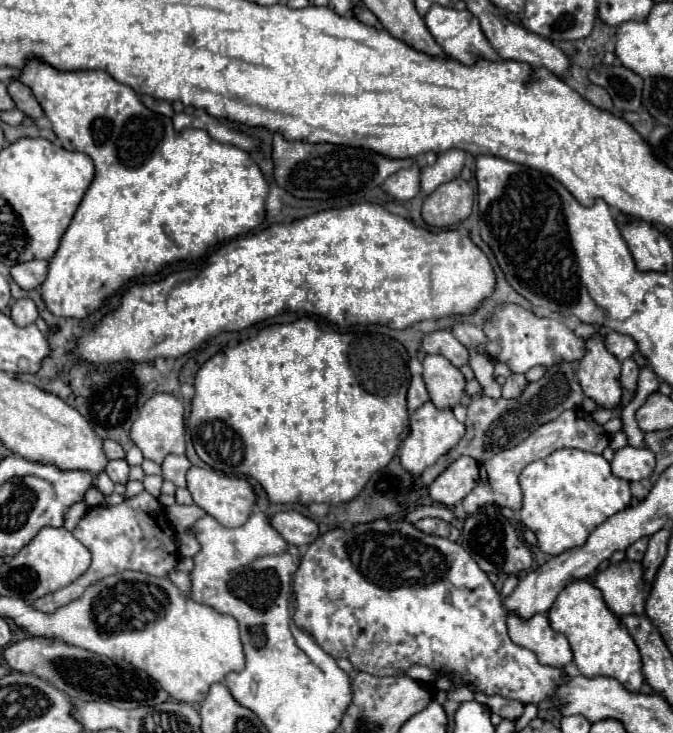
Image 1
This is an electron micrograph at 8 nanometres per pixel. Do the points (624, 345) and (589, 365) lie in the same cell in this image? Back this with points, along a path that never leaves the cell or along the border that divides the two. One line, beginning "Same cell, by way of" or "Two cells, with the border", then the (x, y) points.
Two cells, with the border (607, 329), (605, 337), (605, 347), (607, 348), (607, 351), (611, 353), (611, 355), (614, 355), (617, 358), (617, 361), (621, 362)

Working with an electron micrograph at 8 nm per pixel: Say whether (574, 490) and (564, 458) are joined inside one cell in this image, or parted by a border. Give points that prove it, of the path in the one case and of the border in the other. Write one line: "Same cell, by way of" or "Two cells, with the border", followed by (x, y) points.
Same cell, by way of (572, 474)

